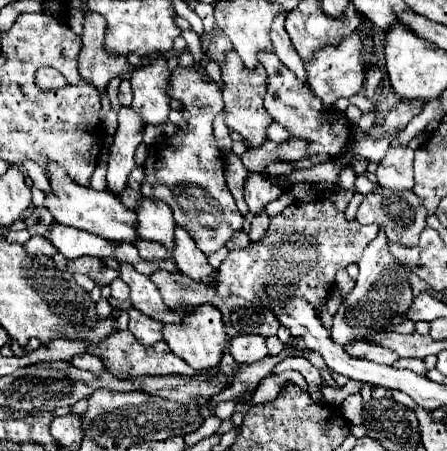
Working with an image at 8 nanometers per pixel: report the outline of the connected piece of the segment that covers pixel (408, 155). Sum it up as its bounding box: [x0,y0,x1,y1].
[377,146,413,190]

